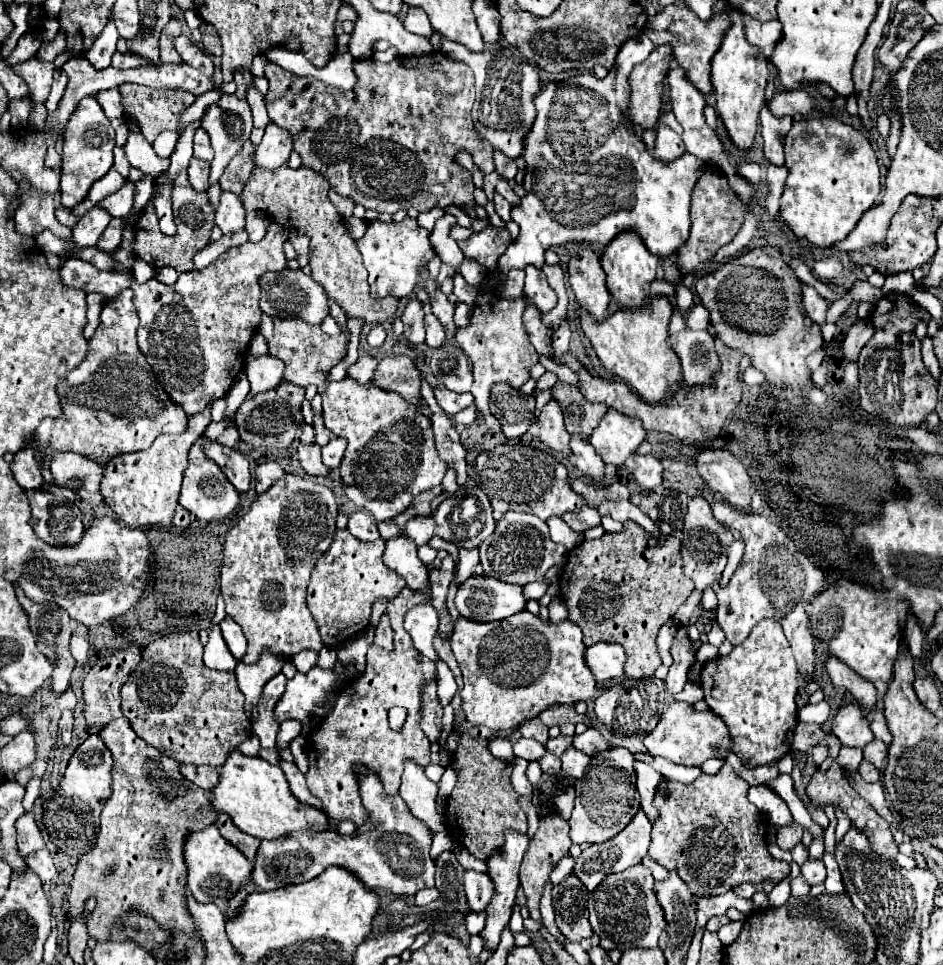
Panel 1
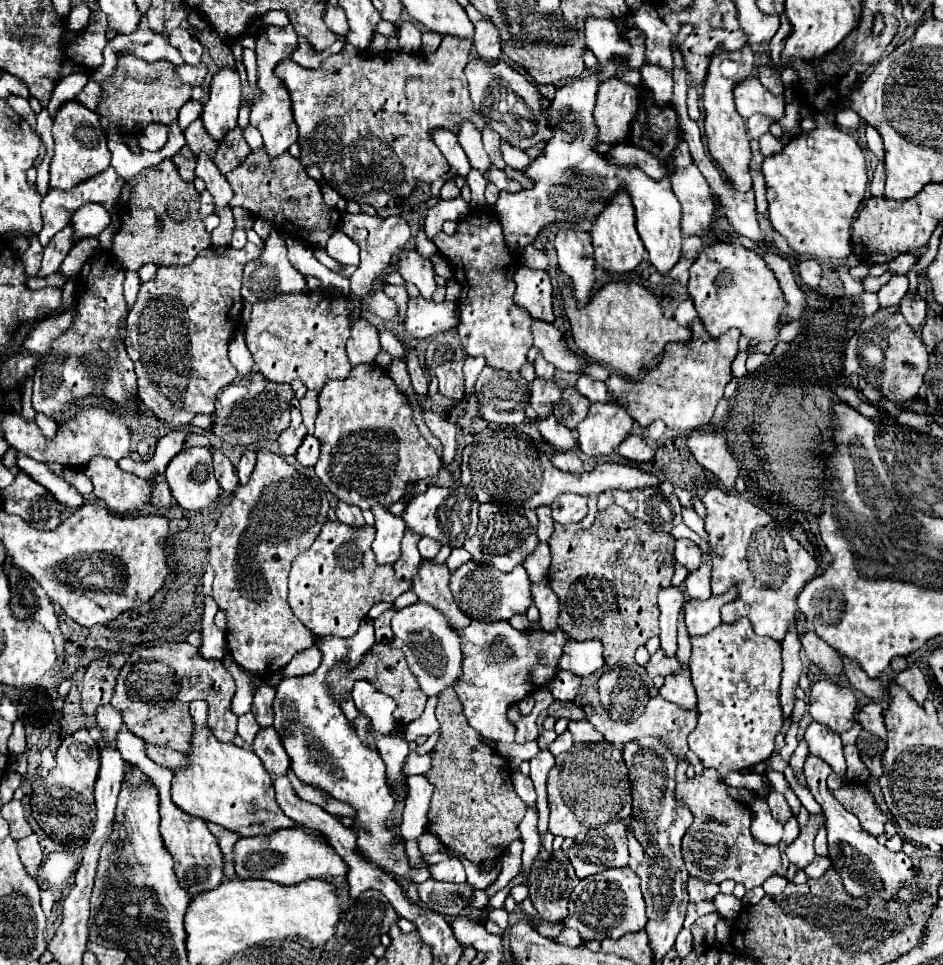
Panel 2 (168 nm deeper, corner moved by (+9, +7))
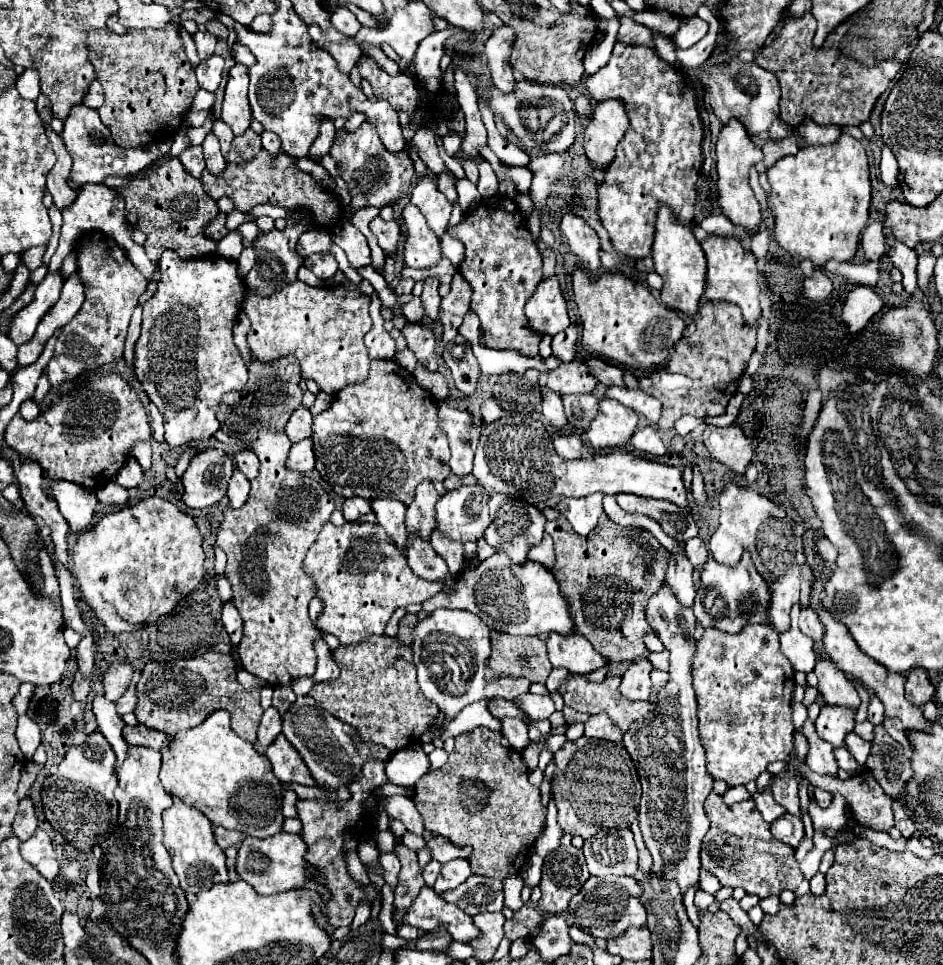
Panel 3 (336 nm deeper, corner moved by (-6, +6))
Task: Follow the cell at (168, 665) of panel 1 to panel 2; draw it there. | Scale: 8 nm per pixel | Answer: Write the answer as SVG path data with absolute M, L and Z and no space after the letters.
M187 641L181 643L165 643L161 647L139 647L131 657L129 663L123 665L117 677L117 689L111 699L111 705L121 713L123 723L141 737L149 745L165 745L175 751L185 753L189 749L189 735L193 729L193 721L189 717L189 703L195 699L205 699L209 703L209 727L211 731L225 743L233 743L237 735L237 715L231 711L231 699L235 695L235 681L231 673L223 667L221 661L203 659L193 645Z

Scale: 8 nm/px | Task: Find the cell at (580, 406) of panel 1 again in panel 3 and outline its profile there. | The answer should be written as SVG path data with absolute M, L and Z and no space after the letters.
M574 394L574 396L562 396L564 410L568 416L568 422L572 428L586 430L590 422L596 418L600 400L592 394Z

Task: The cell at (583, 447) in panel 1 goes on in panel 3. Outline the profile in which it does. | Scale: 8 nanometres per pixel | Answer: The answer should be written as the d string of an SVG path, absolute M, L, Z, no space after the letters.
M542 386L542 414L558 430L568 430L568 418L566 418L564 408L562 408L562 398L560 398L560 394L548 390L546 386Z

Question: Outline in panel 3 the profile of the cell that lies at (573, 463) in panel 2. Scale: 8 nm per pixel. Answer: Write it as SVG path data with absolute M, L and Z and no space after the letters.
M578 434L556 436L554 438L554 448L560 454L560 458L564 458L564 460L580 460L584 442L578 438Z

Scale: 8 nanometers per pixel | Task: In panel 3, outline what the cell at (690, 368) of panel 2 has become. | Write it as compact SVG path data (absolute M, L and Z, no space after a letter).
M704 302L694 318L696 330L674 346L668 364L640 380L640 390L662 402L662 416L656 424L660 430L670 430L684 414L696 418L724 414L726 404L736 394L746 364L756 348L756 328L742 320L736 304Z

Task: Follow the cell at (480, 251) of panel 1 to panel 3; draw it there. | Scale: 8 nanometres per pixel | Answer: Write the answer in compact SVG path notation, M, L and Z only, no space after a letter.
M502 194L482 200L480 206L466 214L458 226L448 228L448 234L466 246L460 274L472 286L470 308L482 322L484 344L488 348L508 348L518 350L524 356L538 356L538 344L542 338L528 330L524 304L542 280L542 256L516 202Z

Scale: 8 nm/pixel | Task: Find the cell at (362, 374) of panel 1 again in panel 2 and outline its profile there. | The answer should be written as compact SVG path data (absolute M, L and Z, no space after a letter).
M357 317L357 321L351 327L351 337L347 341L347 357L351 365L373 363L377 353L379 353L377 327L371 325L367 319Z

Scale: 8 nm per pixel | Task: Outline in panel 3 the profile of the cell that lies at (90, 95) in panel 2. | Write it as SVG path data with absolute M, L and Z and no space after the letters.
M98 80L92 82L88 94L84 96L84 104L86 104L88 108L96 108L96 110L104 104L104 90L102 90L102 84L100 84Z

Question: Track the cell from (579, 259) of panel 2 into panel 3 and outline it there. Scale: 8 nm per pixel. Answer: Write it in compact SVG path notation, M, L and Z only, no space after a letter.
M566 214L560 222L562 234L568 238L570 250L580 258L582 268L590 274L598 272L600 268L600 238L598 234L586 224L584 218Z

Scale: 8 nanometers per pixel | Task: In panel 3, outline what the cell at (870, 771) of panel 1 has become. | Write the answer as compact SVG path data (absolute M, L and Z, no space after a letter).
M850 732L850 734L846 736L846 748L850 750L850 754L852 754L860 764L864 764L866 758L868 758L868 754L870 754L870 742L864 740L864 738L860 738L860 736L854 734L854 732Z

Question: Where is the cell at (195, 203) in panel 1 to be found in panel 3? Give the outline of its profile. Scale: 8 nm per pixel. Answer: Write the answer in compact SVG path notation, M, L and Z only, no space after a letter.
M178 158L154 166L144 178L118 188L118 192L126 200L128 222L146 234L144 250L152 262L158 262L166 248L176 250L180 258L202 258L216 252L218 242L204 238L204 226L218 216L218 204L204 194L202 182L192 178L184 166L180 166Z

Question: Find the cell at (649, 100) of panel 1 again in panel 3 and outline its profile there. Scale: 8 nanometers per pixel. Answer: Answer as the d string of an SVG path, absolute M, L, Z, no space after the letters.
M610 98L594 108L592 120L584 130L584 150L594 168L608 166L608 162L612 162L616 146L620 144L620 138L624 138L626 130L628 110L624 110L624 102Z

